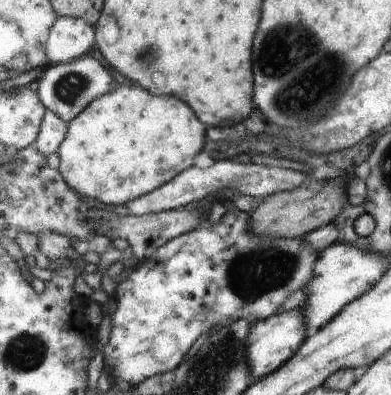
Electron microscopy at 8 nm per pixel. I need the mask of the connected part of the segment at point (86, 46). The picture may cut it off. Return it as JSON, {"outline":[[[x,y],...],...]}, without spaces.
{"outline":[[[59,16],[49,32],[46,52],[51,65],[67,64],[89,54],[95,46],[94,26],[84,20]]]}

